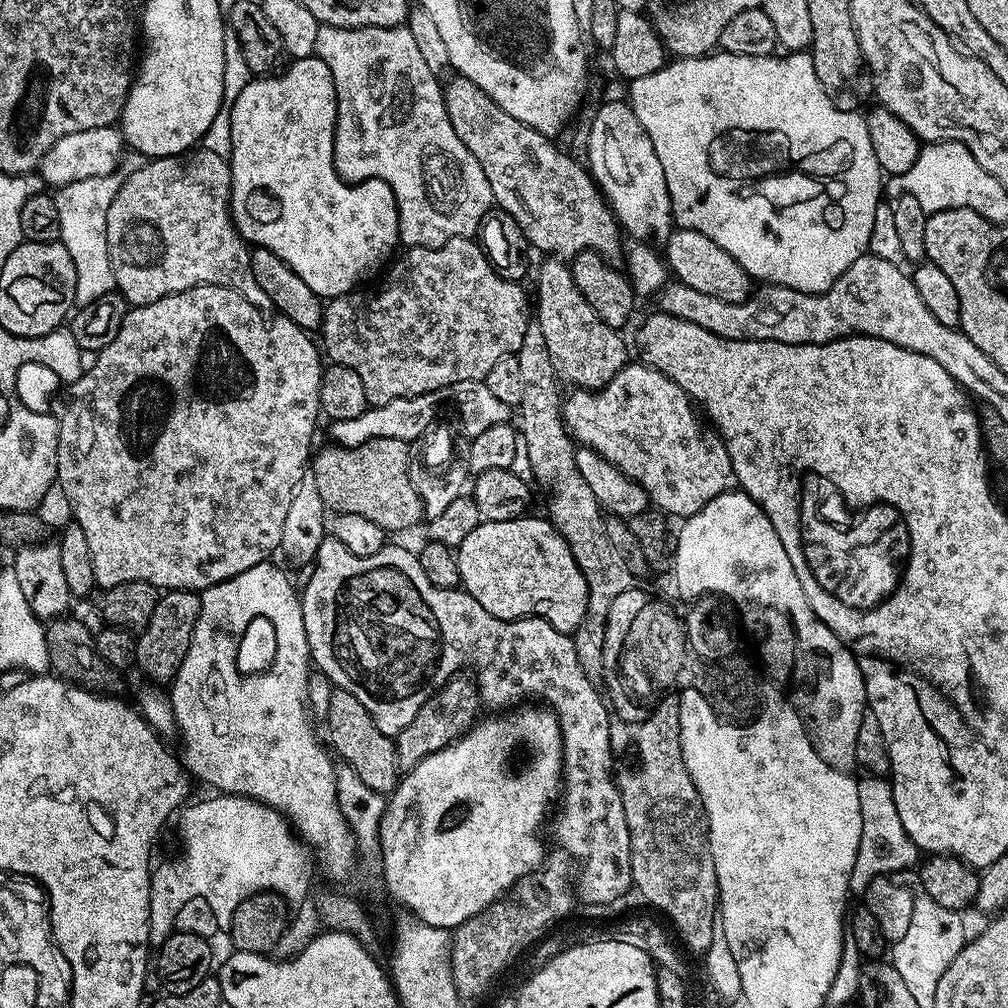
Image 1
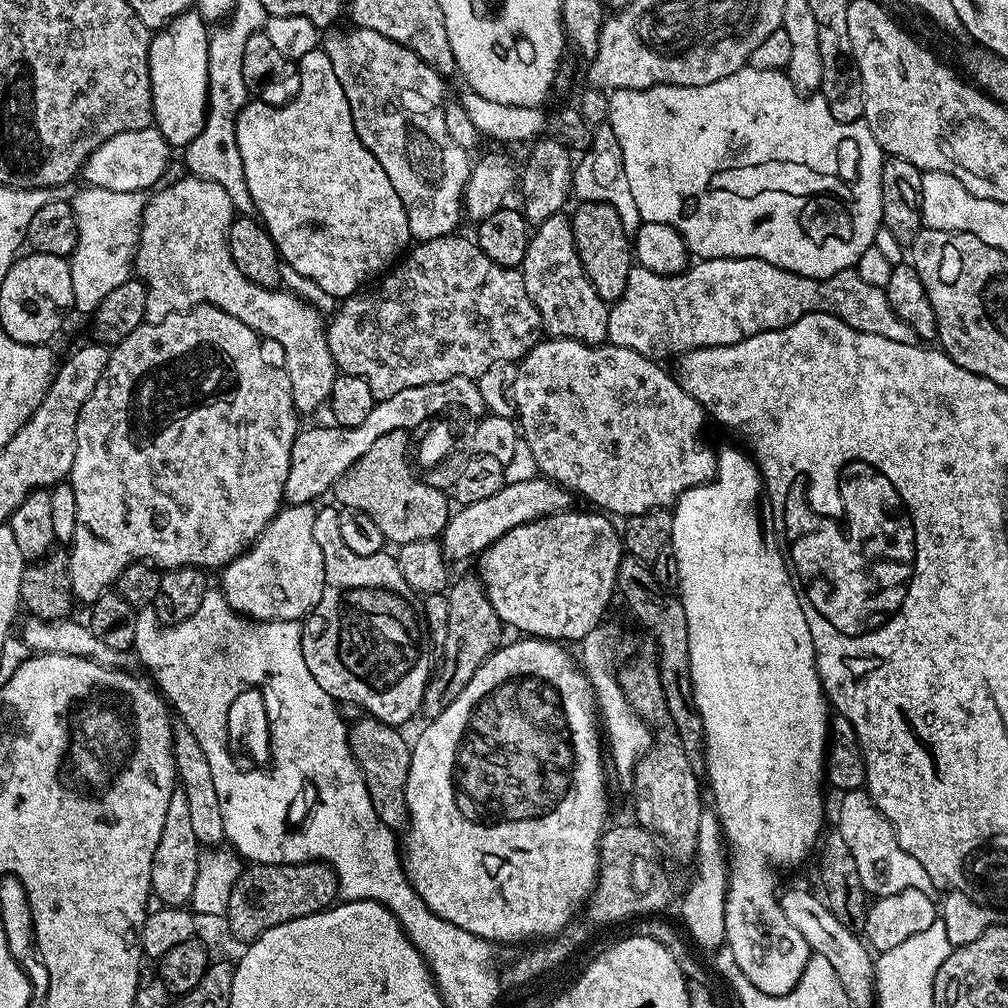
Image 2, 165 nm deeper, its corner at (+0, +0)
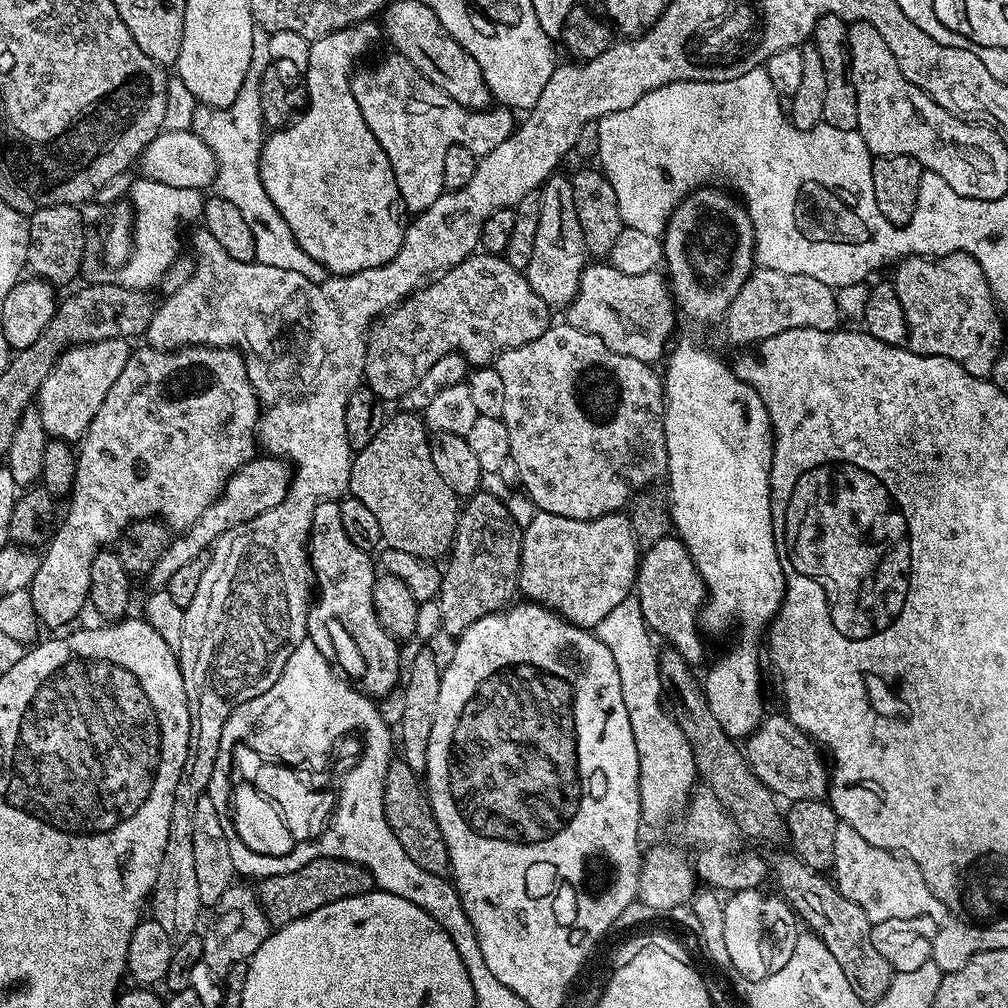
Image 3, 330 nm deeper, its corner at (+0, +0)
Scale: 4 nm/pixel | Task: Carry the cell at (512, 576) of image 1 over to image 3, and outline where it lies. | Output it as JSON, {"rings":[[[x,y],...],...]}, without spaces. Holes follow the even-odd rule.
{"rings":[[[537,511],[522,531],[518,592],[525,601],[557,612],[578,628],[592,630],[618,602],[633,595],[638,545],[627,515],[575,520]]]}

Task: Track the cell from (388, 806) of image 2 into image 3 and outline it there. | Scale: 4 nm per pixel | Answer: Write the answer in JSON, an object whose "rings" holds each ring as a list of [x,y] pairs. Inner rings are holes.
{"rings":[[[402,758],[393,759],[384,779],[384,813],[390,830],[394,830],[394,838],[402,840],[406,854],[410,854],[410,862],[422,866],[435,876],[447,877],[450,872],[450,854],[446,850],[446,842],[442,838],[442,830],[428,805],[428,793],[421,777]]]}

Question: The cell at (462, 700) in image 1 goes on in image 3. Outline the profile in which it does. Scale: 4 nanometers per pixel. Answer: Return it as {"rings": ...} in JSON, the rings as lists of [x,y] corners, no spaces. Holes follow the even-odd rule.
{"rings":[[[479,490],[463,501],[456,517],[456,539],[452,542],[450,555],[443,565],[443,580],[438,595],[440,616],[444,619],[444,632],[451,638],[458,638],[478,618],[501,611],[513,603],[520,583],[520,551],[522,550],[523,531],[510,518],[510,510],[503,499],[499,500],[492,492]]]}

